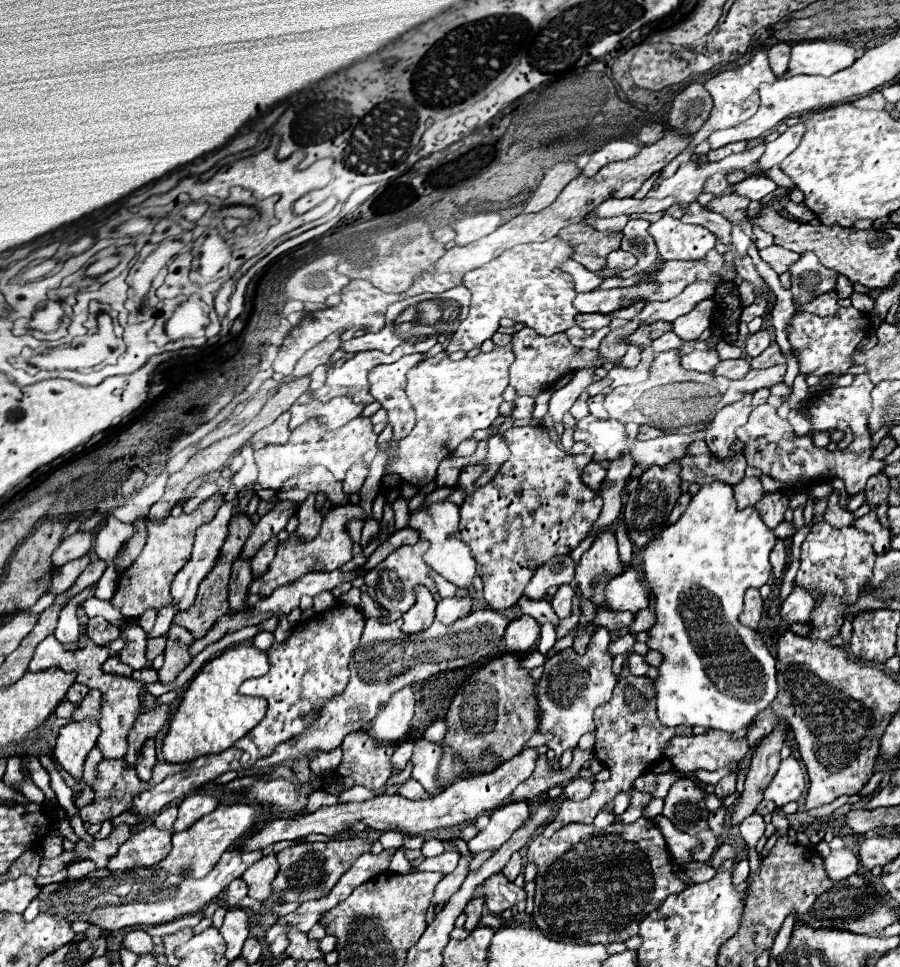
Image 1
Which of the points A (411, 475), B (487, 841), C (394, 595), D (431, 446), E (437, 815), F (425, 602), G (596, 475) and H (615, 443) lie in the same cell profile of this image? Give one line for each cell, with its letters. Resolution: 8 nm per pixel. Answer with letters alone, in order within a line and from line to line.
A D
B
C
E
F
G
H

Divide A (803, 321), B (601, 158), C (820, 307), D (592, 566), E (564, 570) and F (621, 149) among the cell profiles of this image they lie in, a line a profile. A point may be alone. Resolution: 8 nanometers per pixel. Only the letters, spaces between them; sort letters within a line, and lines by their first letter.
A
B F
C
D
E

